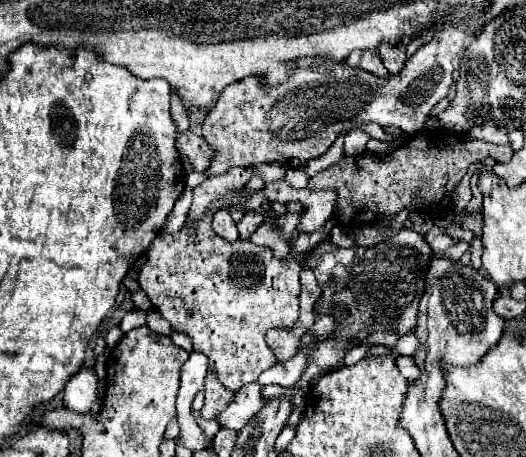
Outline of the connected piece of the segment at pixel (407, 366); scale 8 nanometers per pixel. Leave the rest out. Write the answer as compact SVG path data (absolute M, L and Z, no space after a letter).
M405 355L405 357L399 357L399 359L397 359L397 367L399 367L401 375L403 375L411 385L415 385L415 383L419 381L419 377L421 377L421 369L417 367L413 355L409 355L409 357L407 357L407 355Z

